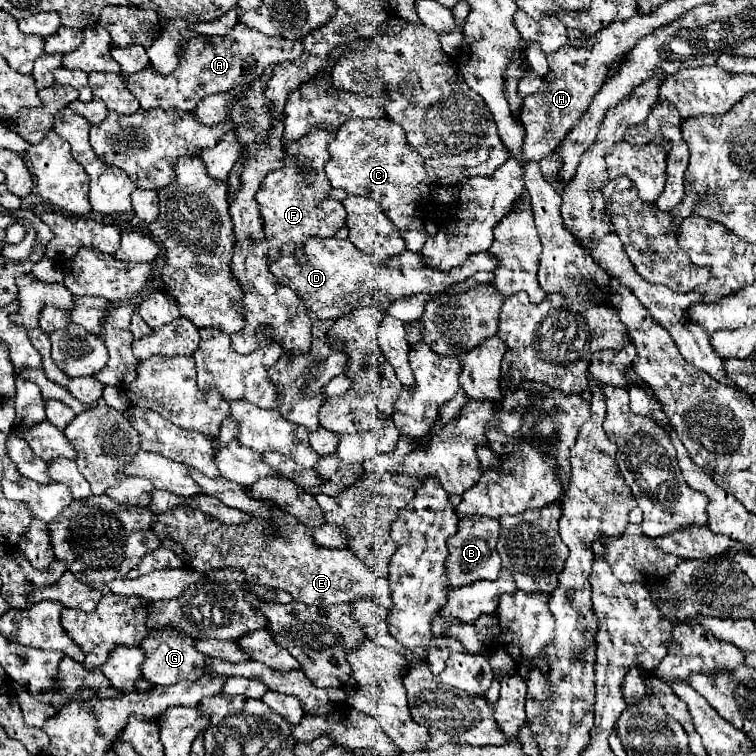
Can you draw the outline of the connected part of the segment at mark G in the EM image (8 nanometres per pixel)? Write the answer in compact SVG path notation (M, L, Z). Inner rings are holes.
M175 627L151 631L149 637L145 637L145 641L141 643L141 649L145 649L145 653L147 653L145 663L141 665L141 673L145 673L145 677L149 681L153 681L153 685L173 685L183 679L195 681L197 677L207 673L207 659L209 659L201 651L197 651L195 645L197 645L197 639L189 637L187 633L183 633Z

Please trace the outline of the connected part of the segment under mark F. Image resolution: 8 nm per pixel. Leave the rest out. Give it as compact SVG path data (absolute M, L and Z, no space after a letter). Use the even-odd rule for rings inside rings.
M317 129L317 133L309 133L305 141L299 141L297 145L289 145L285 155L285 169L279 169L277 173L269 173L265 181L261 183L261 189L257 191L257 201L261 205L261 217L265 221L265 235L269 237L269 257L275 261L277 251L281 245L293 243L297 247L297 253L301 253L301 245L307 237L319 235L319 237L331 237L337 233L339 227L345 225L345 207L329 199L329 179L325 177L323 163L329 159L327 145L333 141L333 133L325 133L325 129ZM297 155L301 155L301 161L305 161L307 167L313 167L315 175L303 175L297 171Z

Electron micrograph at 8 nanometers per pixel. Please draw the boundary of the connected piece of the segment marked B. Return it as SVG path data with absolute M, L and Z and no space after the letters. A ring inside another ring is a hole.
M463 517L459 521L459 533L457 537L449 539L449 565L447 565L447 577L451 583L451 589L457 589L461 585L469 585L479 579L493 579L501 571L501 559L495 549L499 539L499 521L491 517Z

